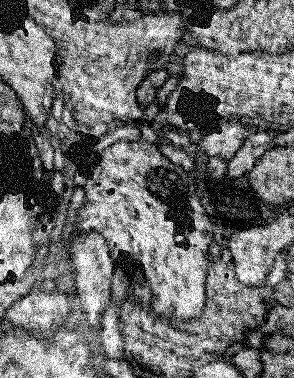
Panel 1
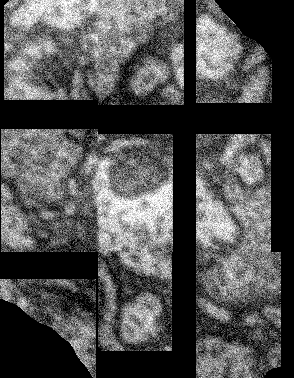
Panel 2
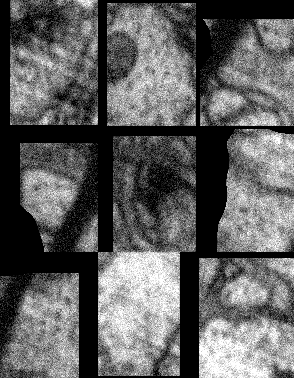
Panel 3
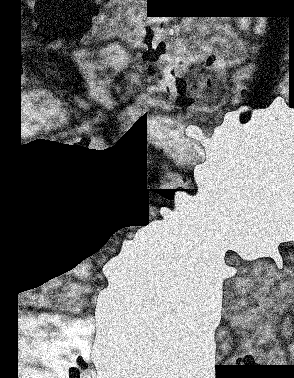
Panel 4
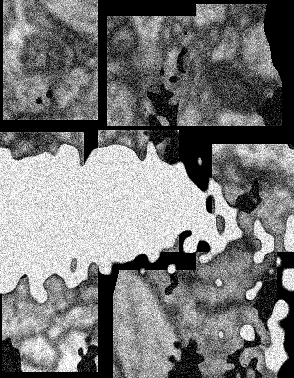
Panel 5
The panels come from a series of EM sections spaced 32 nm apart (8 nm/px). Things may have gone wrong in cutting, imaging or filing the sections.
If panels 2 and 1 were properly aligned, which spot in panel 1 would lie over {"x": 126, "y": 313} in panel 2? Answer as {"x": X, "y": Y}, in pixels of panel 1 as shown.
{"x": 29, "y": 299}

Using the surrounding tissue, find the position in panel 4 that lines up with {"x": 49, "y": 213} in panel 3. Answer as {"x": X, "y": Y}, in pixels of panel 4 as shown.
{"x": 53, "y": 107}

